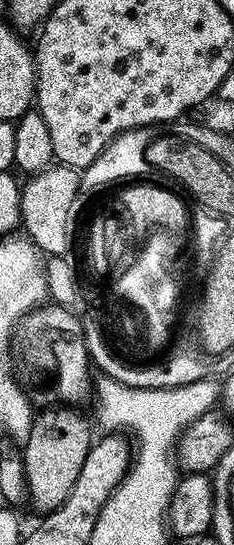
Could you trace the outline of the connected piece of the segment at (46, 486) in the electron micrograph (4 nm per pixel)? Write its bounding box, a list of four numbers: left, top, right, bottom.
[21,406,93,513]

